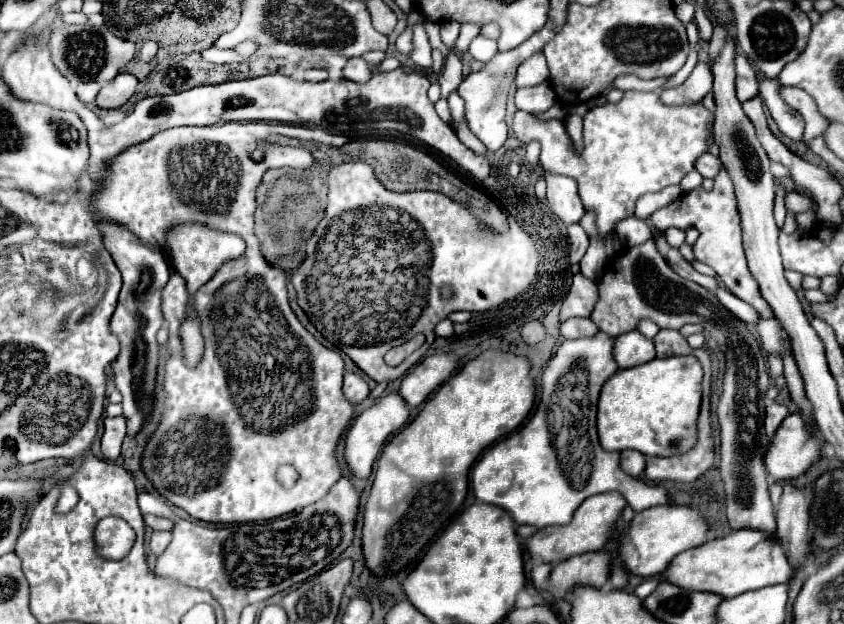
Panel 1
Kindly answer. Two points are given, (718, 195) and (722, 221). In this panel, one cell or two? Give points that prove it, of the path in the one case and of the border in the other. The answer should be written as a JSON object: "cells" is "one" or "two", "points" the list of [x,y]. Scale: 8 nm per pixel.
{"cells":"one","points":[[716,208]]}

